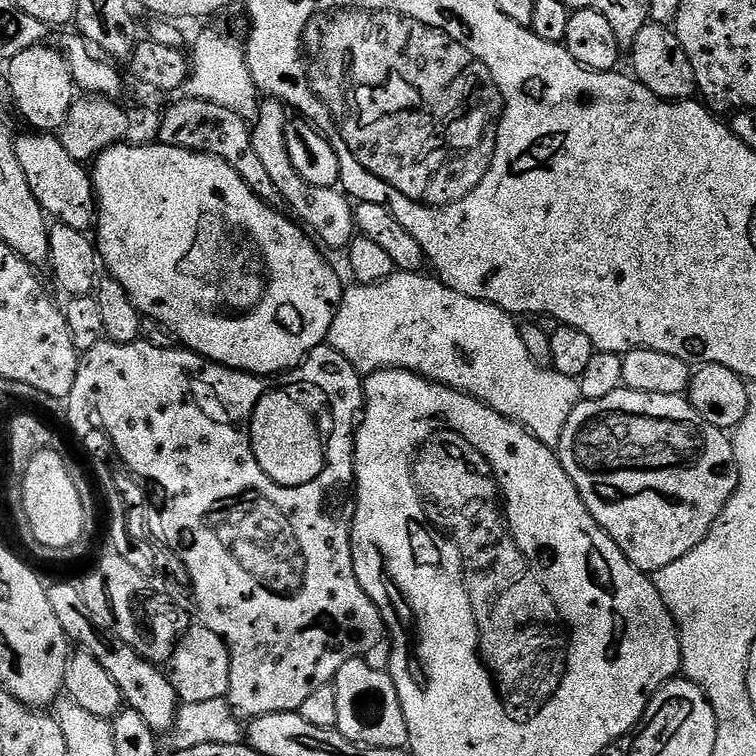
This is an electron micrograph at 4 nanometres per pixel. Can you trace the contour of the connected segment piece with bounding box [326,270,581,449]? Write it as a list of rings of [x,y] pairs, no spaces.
[[[397,270],[392,273],[390,278],[386,278],[377,284],[353,283],[351,286],[345,287],[344,297],[340,299],[340,305],[336,307],[334,322],[328,331],[327,347],[338,350],[338,354],[342,354],[342,358],[346,358],[346,362],[353,364],[357,372],[361,374],[380,372],[384,368],[404,368],[408,372],[417,372],[419,376],[425,376],[427,380],[433,380],[435,384],[447,384],[449,388],[457,388],[458,391],[466,393],[467,396],[481,400],[482,403],[493,408],[498,414],[515,420],[527,432],[534,434],[534,438],[538,438],[538,442],[542,442],[547,448],[555,449],[562,438],[562,430],[566,430],[566,422],[570,418],[570,414],[581,402],[579,379],[575,376],[558,374],[552,368],[537,366],[534,358],[530,358],[530,353],[526,351],[526,346],[522,342],[521,325],[512,321],[515,320],[513,313],[503,312],[496,304],[488,304],[485,300],[470,298],[458,290],[450,290],[435,275],[424,275],[423,271],[402,272]]]

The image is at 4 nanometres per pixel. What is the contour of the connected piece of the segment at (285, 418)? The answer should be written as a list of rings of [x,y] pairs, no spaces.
[[[282,374],[282,382],[284,382],[284,396],[280,394],[280,384],[275,378],[269,379],[264,386],[264,398],[260,400],[258,412],[254,416],[254,442],[256,442],[256,452],[260,458],[260,466],[262,466],[262,474],[270,476],[270,484],[282,482],[282,484],[296,484],[296,482],[316,482],[316,478],[320,478],[332,458],[332,452],[322,444],[322,438],[316,436],[310,418],[304,414],[304,410],[300,410],[298,406],[294,406],[288,398],[286,398],[286,378]]]

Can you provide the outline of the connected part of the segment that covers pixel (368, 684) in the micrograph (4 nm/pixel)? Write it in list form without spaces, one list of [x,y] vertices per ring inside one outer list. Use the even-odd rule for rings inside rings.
[[[357,658],[338,670],[334,683],[338,694],[337,732],[365,748],[408,748],[406,718],[398,702],[396,683],[388,672],[373,670],[363,658]]]

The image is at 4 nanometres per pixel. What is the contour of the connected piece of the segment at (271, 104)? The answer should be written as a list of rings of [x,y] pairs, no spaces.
[[[265,99],[260,105],[260,113],[252,127],[254,151],[258,154],[264,169],[269,172],[274,186],[278,186],[278,194],[284,199],[285,205],[289,209],[292,207],[291,215],[325,249],[347,249],[357,235],[353,201],[339,187],[310,186],[310,182],[306,182],[306,178],[302,178],[298,170],[294,170],[294,162],[290,162],[290,154],[286,154],[286,130],[289,123],[289,109],[279,100]]]

